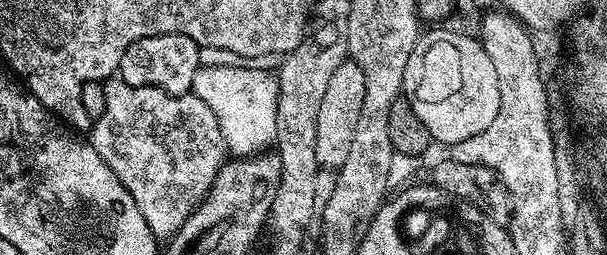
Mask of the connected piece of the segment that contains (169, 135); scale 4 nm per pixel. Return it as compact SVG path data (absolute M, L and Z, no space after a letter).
M117 75L108 78L104 87L107 107L103 107L103 115L93 122L91 143L107 167L115 171L119 183L127 187L131 199L135 199L135 205L139 211L143 211L143 219L147 219L147 227L151 227L159 239L172 239L201 204L213 185L215 175L227 160L219 119L215 119L211 107L207 107L207 103L203 103L203 99L199 99L192 91L171 95L155 87L131 87Z

